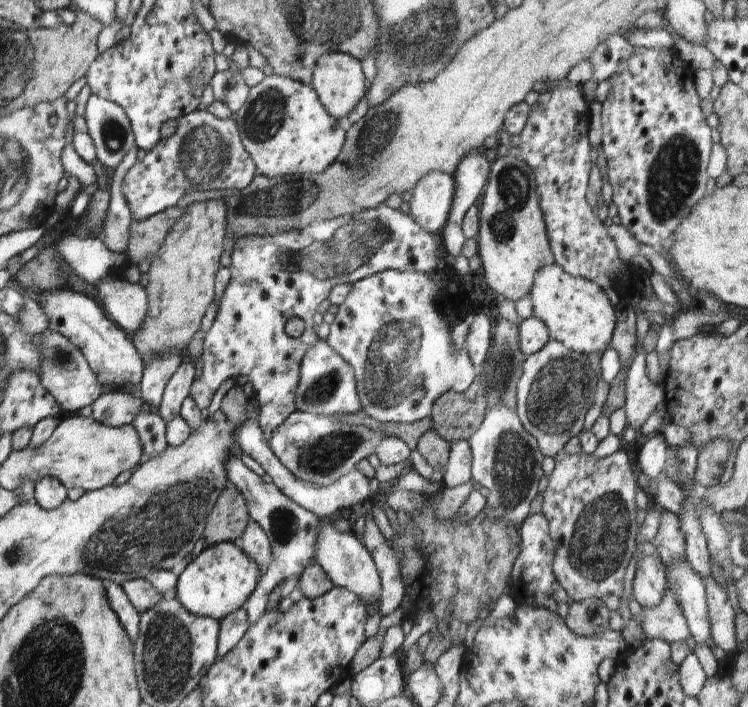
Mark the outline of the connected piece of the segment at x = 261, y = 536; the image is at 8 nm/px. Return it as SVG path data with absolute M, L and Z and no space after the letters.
M250 519L242 538L241 549L258 567L264 570L273 562L272 548L264 530Z

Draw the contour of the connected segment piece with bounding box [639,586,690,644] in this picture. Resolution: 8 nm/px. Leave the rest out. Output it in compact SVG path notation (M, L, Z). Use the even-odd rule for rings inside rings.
M670 586L658 606L642 608L642 620L639 622L647 639L659 639L674 644L686 642L690 637L688 622L678 604L678 596Z

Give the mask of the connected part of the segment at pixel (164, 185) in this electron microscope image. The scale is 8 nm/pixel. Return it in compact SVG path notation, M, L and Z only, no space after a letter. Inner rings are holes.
M194 109L178 121L172 136L146 152L124 176L124 198L133 220L146 220L164 208L176 207L187 191L210 189L243 190L256 175L250 154L244 149L236 122L220 120L210 112Z

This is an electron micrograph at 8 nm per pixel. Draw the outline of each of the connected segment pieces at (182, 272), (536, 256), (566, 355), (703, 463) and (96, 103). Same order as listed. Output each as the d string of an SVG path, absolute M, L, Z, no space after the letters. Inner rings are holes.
M222 199L194 202L186 207L182 218L164 238L164 244L152 259L146 275L146 317L130 339L144 364L160 352L176 350L180 354L200 329L202 318L214 304L215 278L221 268L226 226L226 208Z
M502 156L492 164L480 206L478 255L488 287L504 299L516 303L530 295L534 278L542 266L555 263L546 220L540 208L534 172L519 156Z
M553 339L542 350L527 357L522 370L517 383L515 412L524 430L538 440L544 457L556 457L570 438L582 432L585 415L596 400L597 375L590 368L586 354L569 350Z
M716 438L708 446L701 448L694 474L695 486L708 489L719 484L729 455L730 442L726 438Z
M92 94L86 104L83 117L86 120L86 126L88 126L87 134L96 146L96 158L104 165L105 169L116 169L118 164L123 162L125 156L137 148L136 136L130 126L130 118L122 106Z

